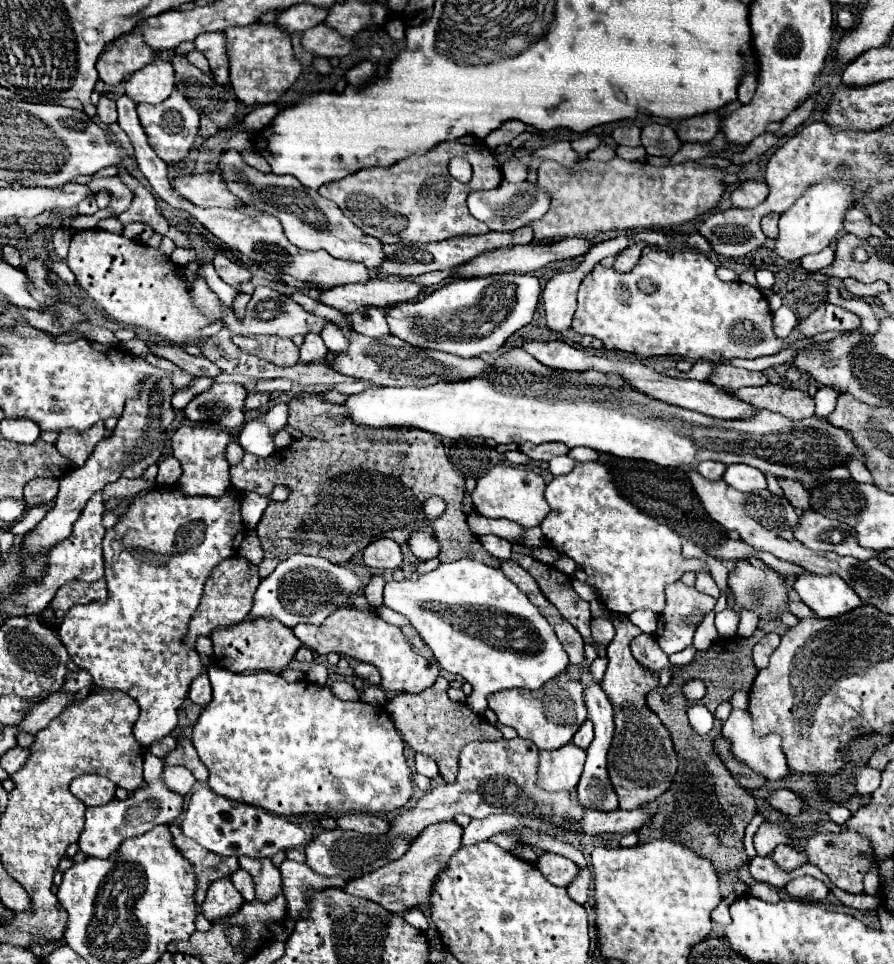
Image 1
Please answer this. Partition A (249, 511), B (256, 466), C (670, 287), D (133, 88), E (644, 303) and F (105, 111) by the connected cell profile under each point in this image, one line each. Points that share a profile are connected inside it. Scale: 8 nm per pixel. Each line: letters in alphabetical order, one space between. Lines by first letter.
A
B
C E
D
F

